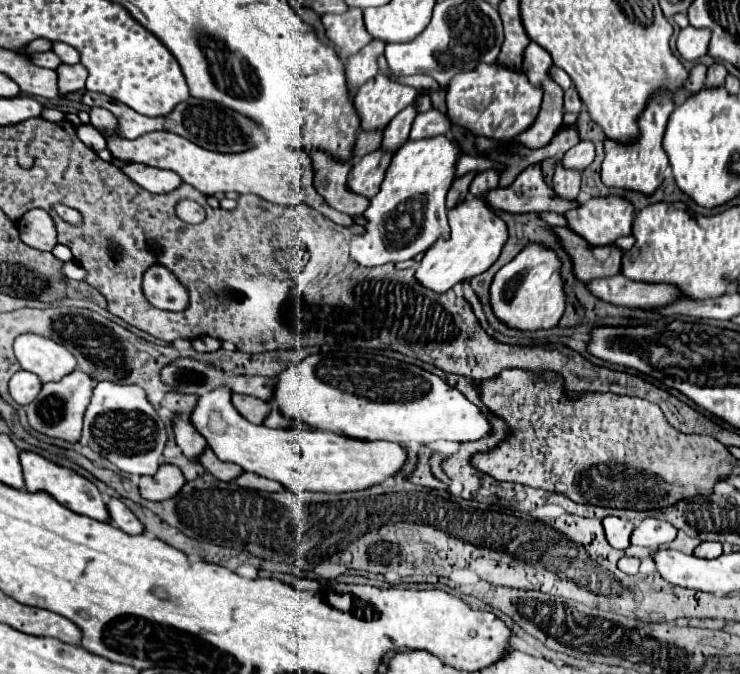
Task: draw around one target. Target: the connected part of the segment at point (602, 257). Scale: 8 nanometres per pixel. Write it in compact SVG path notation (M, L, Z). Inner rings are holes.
M551 228L559 238L563 250L569 254L573 262L573 274L581 282L589 282L593 278L607 278L619 274L621 270L621 250L615 246L591 248L587 240L571 232L569 228Z

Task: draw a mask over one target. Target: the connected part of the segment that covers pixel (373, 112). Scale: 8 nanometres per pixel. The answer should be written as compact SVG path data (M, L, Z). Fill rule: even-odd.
M377 74L365 82L355 98L353 106L361 120L361 130L383 130L399 114L399 110L413 104L417 90L399 82L391 82L383 74Z

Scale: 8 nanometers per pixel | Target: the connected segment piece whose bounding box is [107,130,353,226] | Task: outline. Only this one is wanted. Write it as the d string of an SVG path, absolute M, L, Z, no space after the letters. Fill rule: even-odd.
M149 132L143 134L141 138L135 140L121 140L121 138L111 138L107 140L109 152L127 162L141 162L147 166L163 168L163 170L173 170L181 176L183 182L191 184L205 196L213 196L217 192L239 192L239 194L255 194L267 202L273 204L287 204L287 206L297 206L297 204L307 204L327 218L331 218L337 224L351 226L353 218L343 216L343 212L335 212L313 188L313 166L311 158L303 150L295 148L275 148L267 144L259 144L247 152L241 154L219 154L219 152L209 152L199 148L187 138L181 138L173 132Z

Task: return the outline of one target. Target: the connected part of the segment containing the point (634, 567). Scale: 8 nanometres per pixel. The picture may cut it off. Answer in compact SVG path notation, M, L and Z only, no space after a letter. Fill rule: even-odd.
M621 558L617 562L617 566L625 574L637 574L639 572L639 558Z

